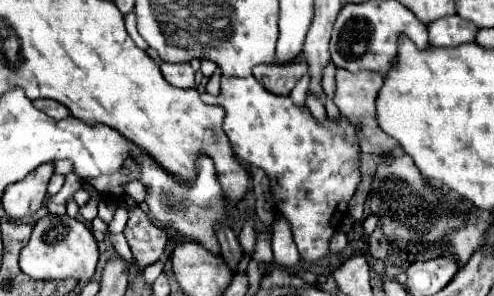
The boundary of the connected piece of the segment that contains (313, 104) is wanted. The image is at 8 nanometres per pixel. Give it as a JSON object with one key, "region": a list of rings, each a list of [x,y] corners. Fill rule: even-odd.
{"region":[[[308,95],[308,97],[306,97],[306,107],[308,107],[310,113],[318,119],[318,123],[324,123],[324,121],[328,119],[328,117],[326,117],[326,109],[324,109],[324,105],[322,105],[320,99]]]}

